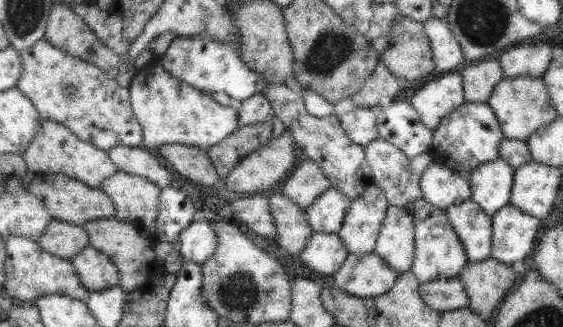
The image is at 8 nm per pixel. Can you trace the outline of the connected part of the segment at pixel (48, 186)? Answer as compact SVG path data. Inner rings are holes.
M27 170L26 174L21 177L20 182L30 193L41 199L42 204L54 220L82 226L92 220L114 218L116 214L112 199L109 195L106 195L106 192L99 188L90 187L70 176Z

